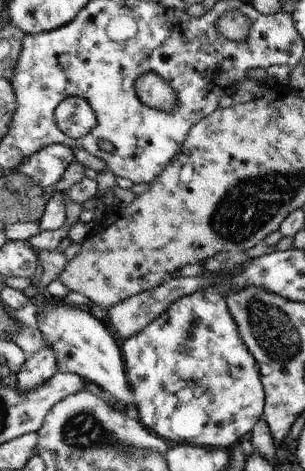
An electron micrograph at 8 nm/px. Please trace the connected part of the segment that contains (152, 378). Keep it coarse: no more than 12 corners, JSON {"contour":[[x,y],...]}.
{"contour":[[216,290],[124,340],[140,421],[226,447],[262,372]]}

